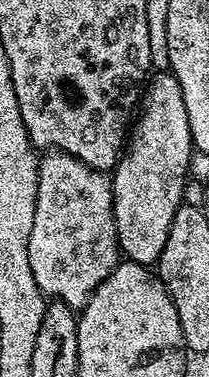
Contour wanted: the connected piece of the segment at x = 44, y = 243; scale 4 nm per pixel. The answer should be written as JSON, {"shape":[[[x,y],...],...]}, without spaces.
{"shape":[[[51,149],[44,155],[47,156],[39,159],[37,205],[33,213],[33,233],[29,233],[29,269],[33,269],[33,281],[37,281],[39,290],[48,300],[64,303],[72,309],[82,309],[97,285],[101,285],[101,281],[105,281],[105,277],[109,277],[121,262],[111,179],[64,151]]]}

